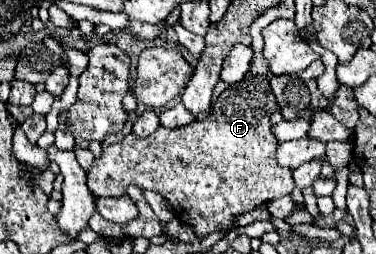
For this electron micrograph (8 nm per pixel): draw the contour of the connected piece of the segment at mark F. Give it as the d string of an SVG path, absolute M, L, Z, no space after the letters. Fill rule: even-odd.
M246 74L242 82L228 86L220 94L218 102L212 106L212 112L206 118L194 120L194 124L172 130L160 126L152 136L146 138L134 138L134 134L126 134L118 144L102 144L102 156L96 158L92 168L86 172L88 188L94 196L114 198L124 196L124 190L130 184L154 190L170 202L178 220L190 224L198 238L206 238L214 230L234 230L234 218L238 214L250 212L266 200L286 196L294 188L292 172L288 168L282 168L276 160L278 144L270 128L270 114L276 108L278 104L272 94L268 76Z

